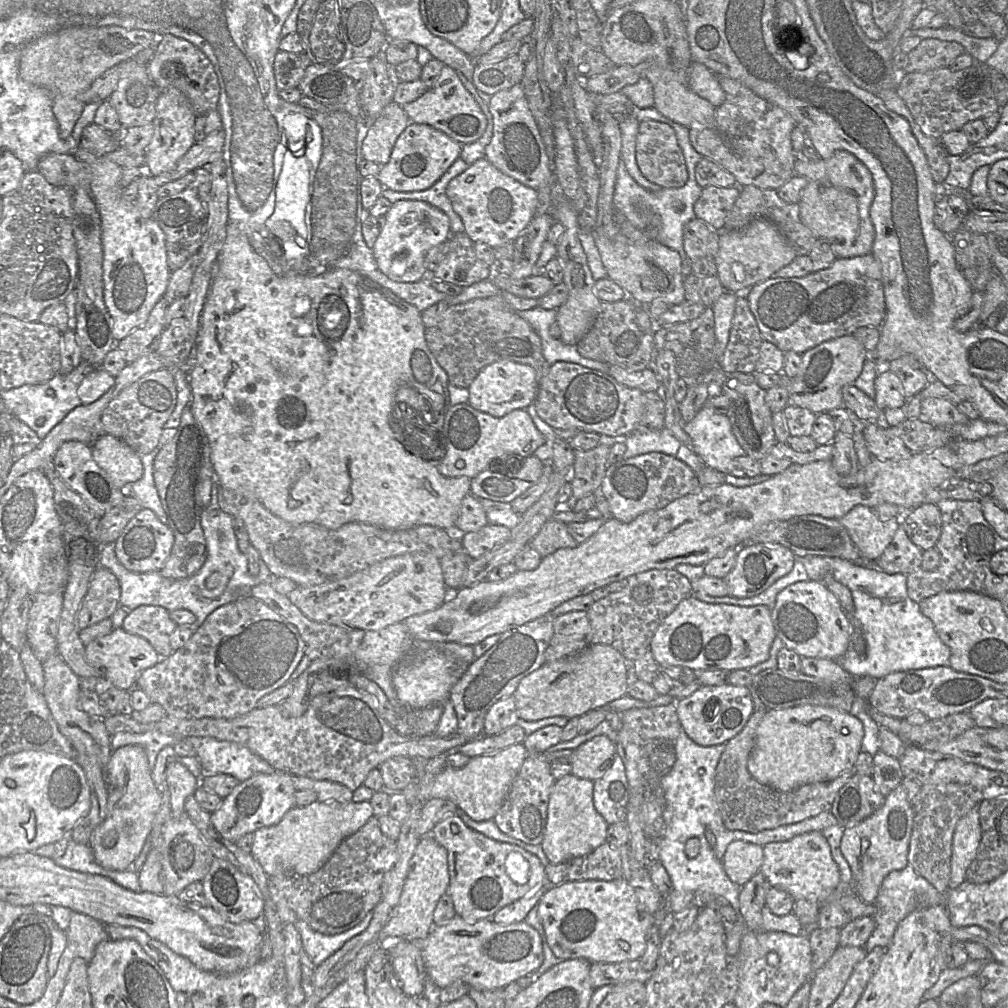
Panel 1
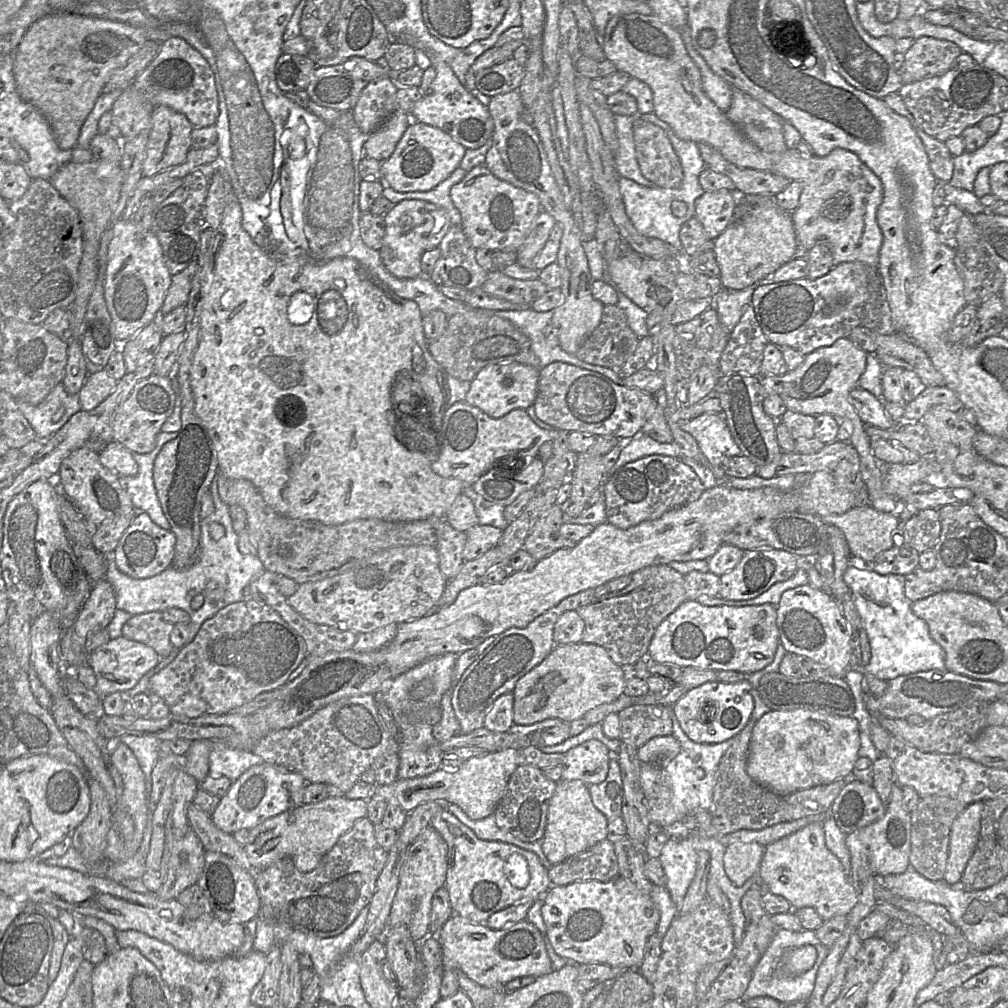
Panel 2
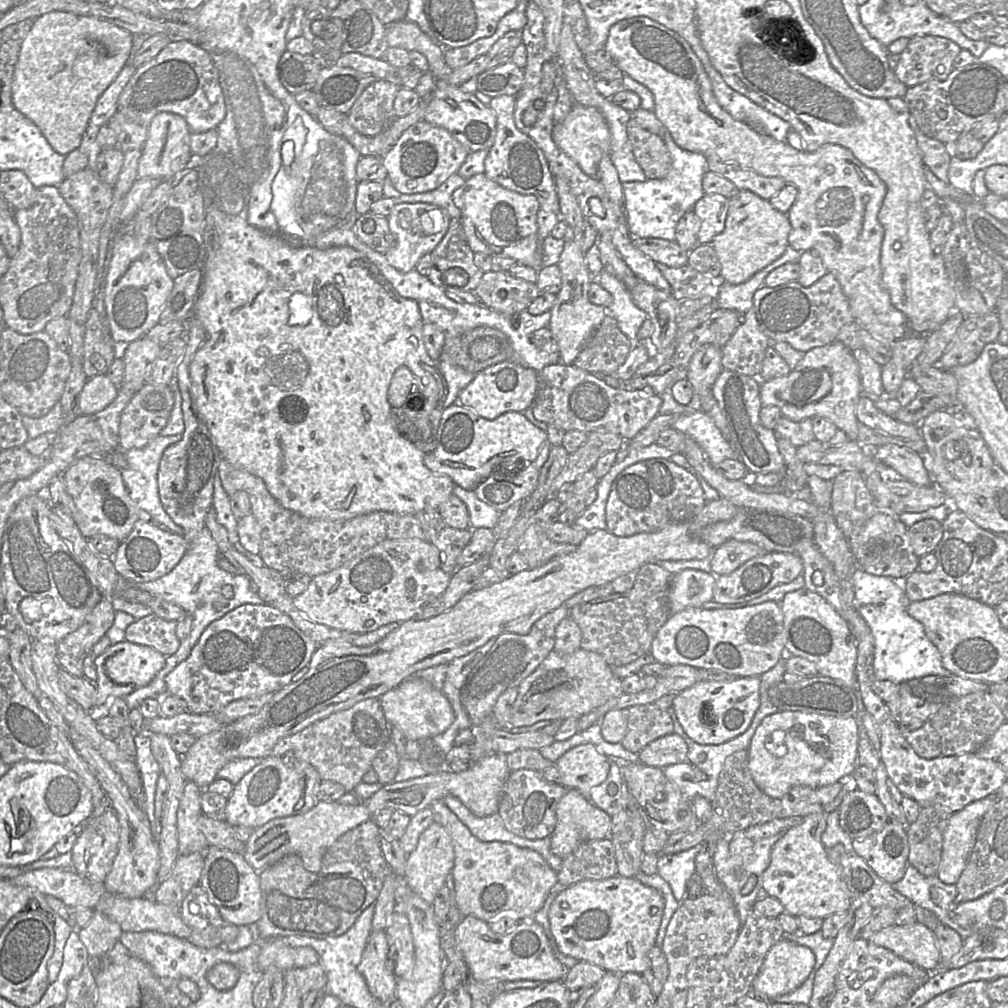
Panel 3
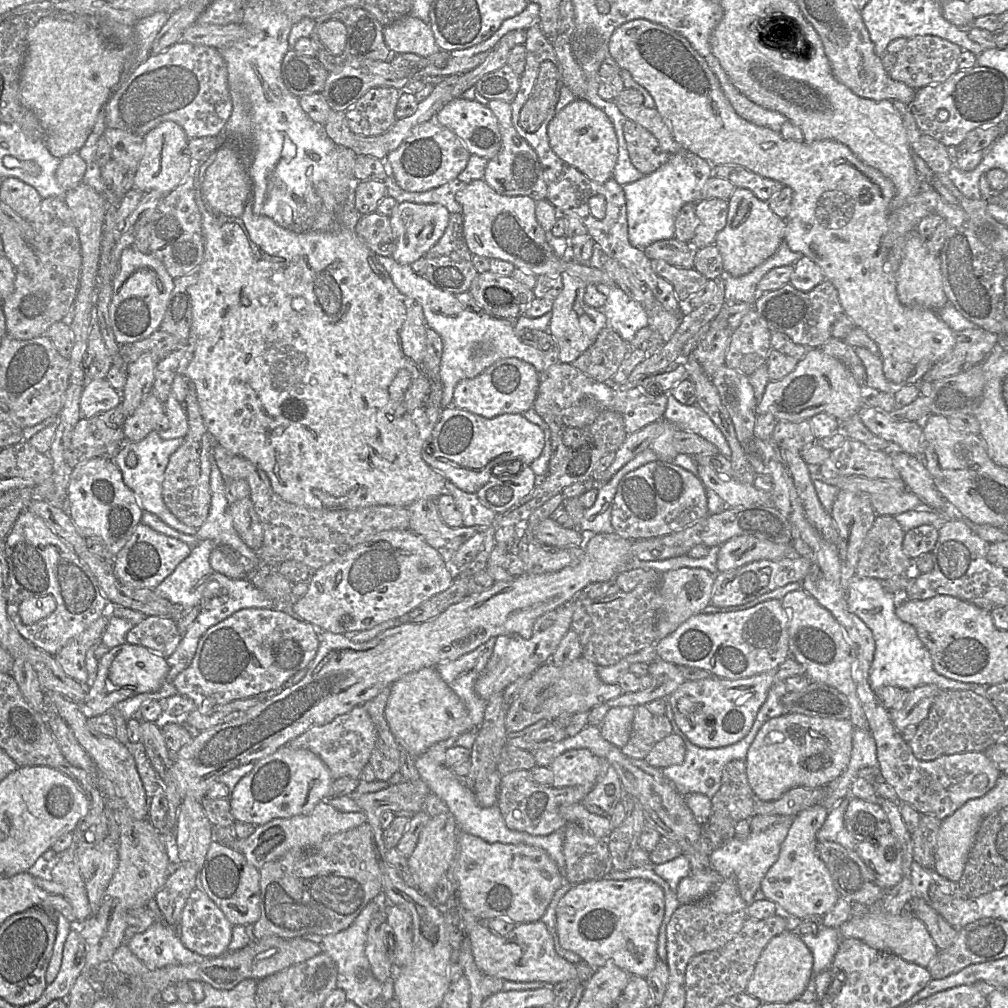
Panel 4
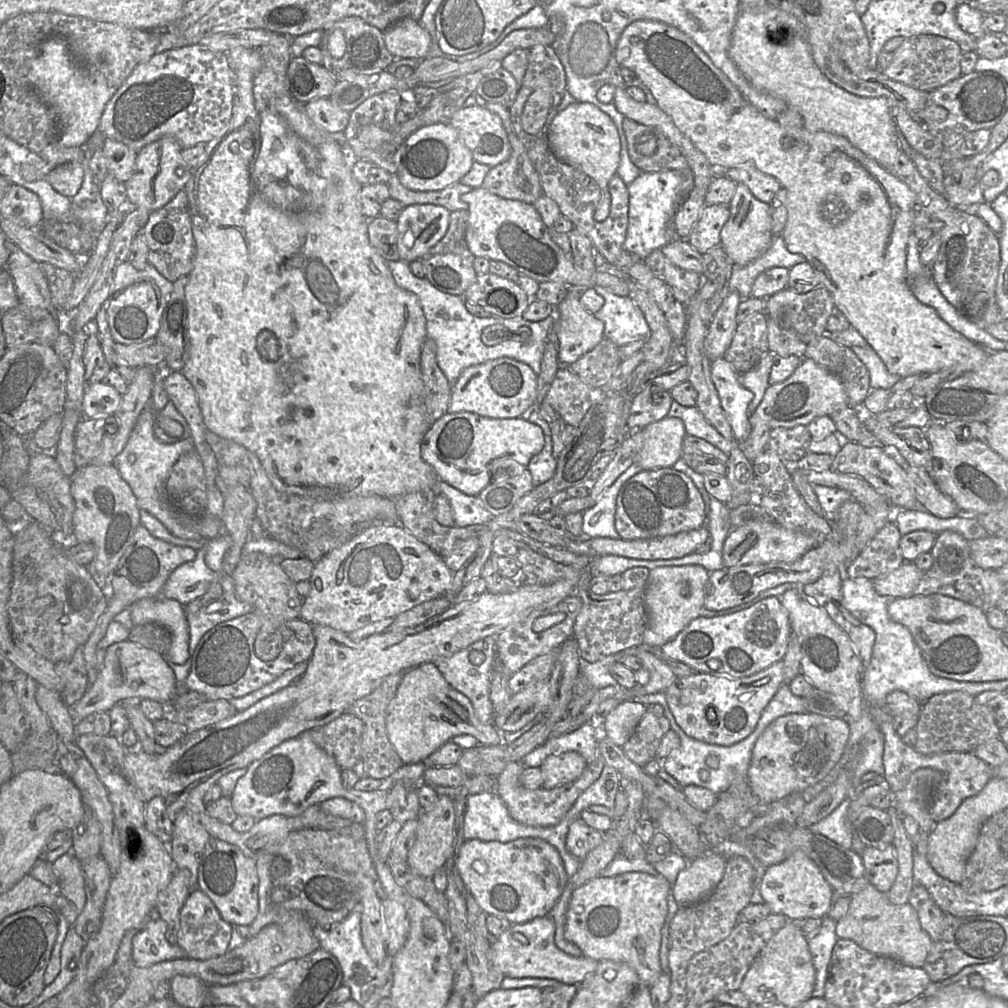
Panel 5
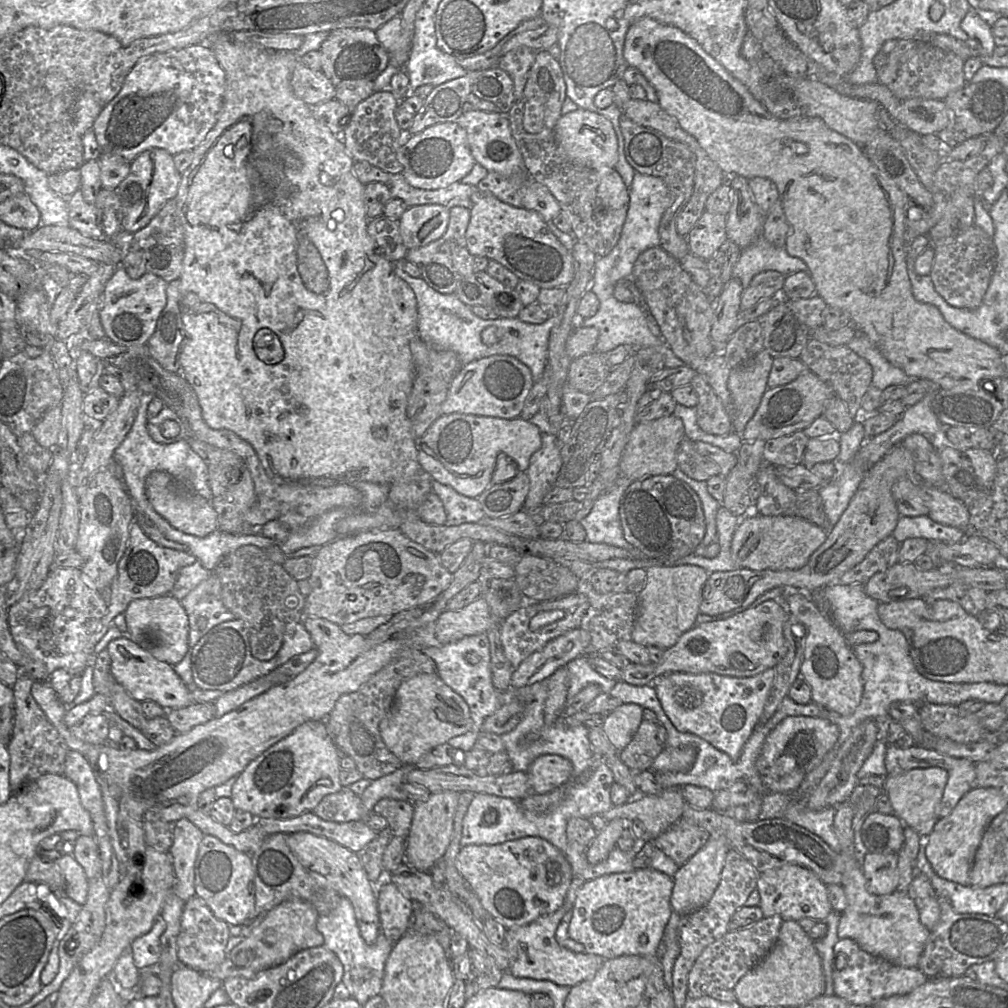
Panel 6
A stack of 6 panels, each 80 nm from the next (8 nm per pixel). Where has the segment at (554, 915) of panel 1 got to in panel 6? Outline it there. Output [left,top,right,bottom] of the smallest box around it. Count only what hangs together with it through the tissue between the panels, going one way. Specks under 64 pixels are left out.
[569,867,674,999]

